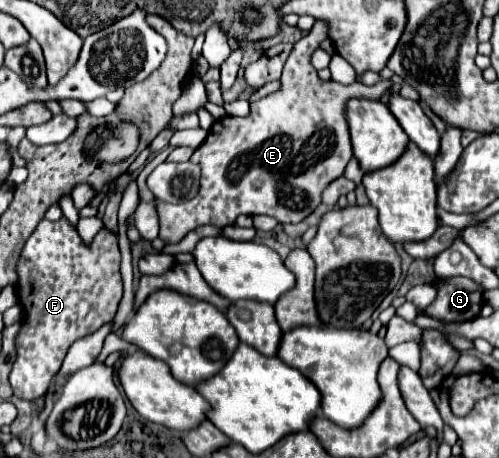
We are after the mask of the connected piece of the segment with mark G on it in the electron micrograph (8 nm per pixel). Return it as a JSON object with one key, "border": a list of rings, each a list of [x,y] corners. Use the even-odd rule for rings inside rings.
{"border":[[[445,278],[437,284],[437,300],[425,308],[427,316],[437,316],[441,320],[471,320],[477,318],[483,306],[483,288],[471,278]]]}

